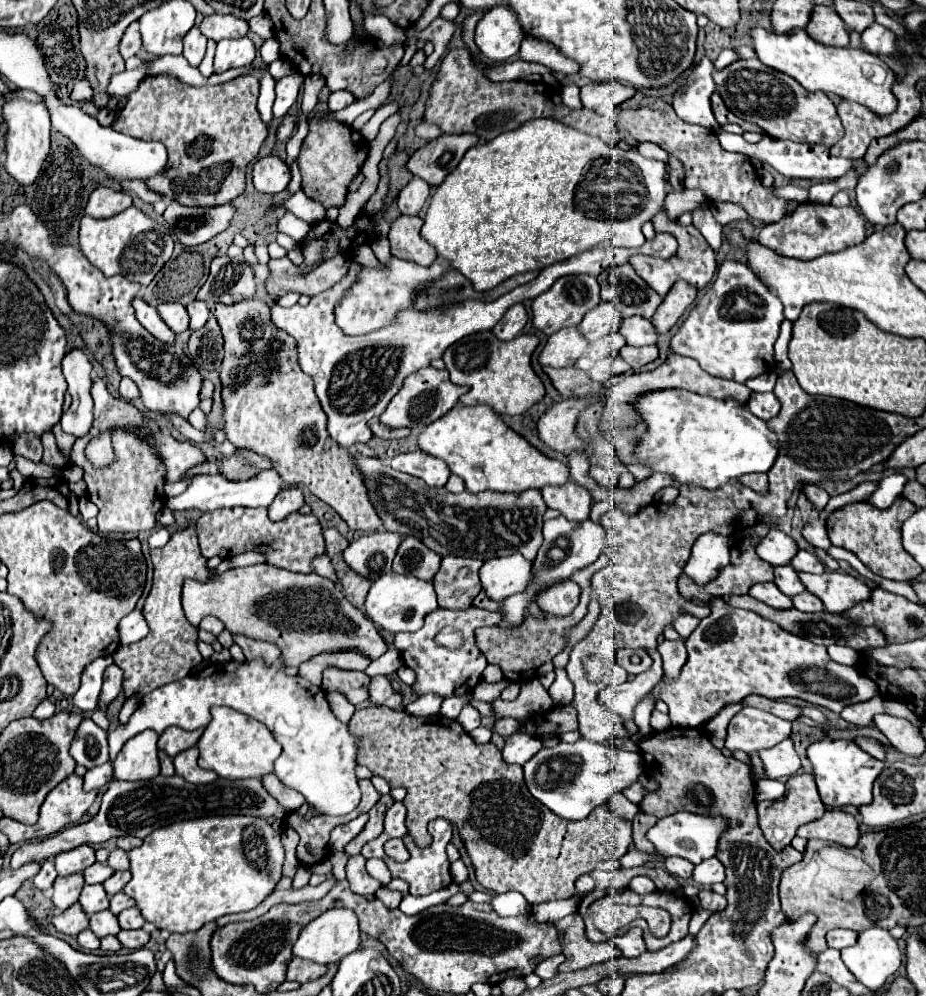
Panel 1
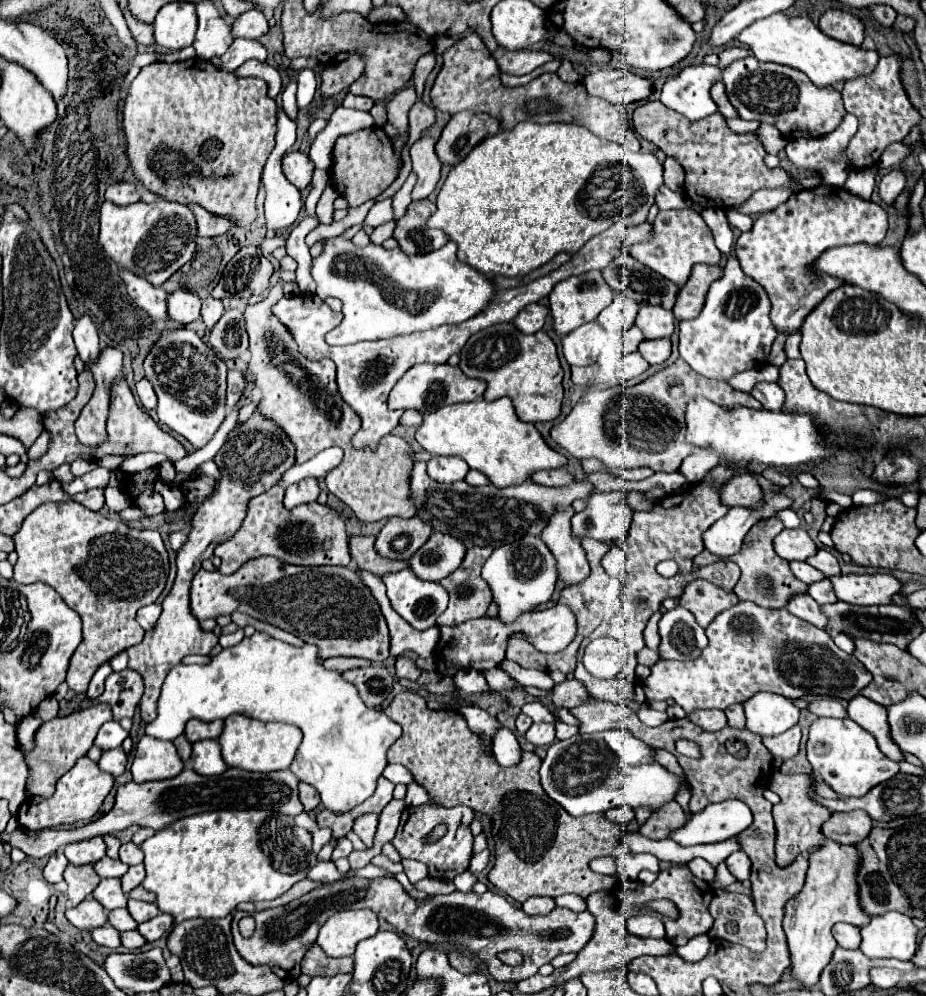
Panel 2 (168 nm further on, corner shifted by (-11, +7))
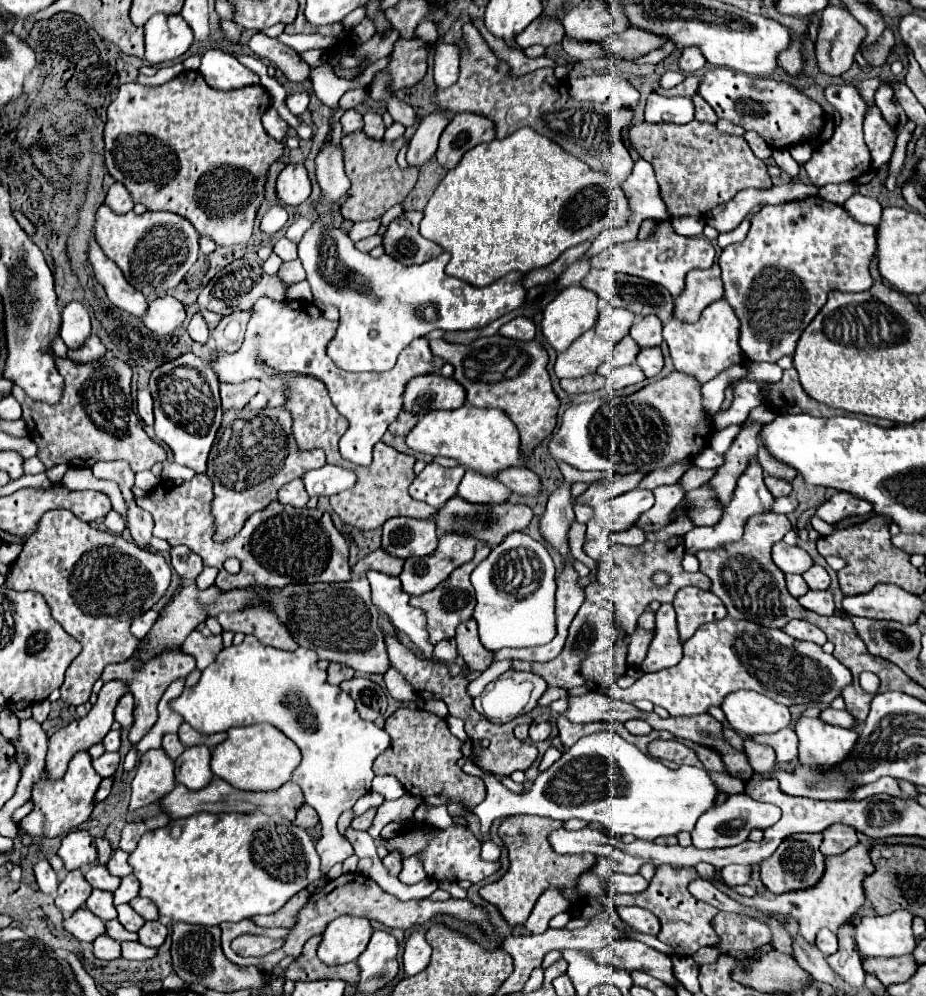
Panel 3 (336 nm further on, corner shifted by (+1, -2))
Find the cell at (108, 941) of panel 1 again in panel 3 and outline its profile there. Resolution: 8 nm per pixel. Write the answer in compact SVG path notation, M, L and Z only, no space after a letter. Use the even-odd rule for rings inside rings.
M124 941L122 943L122 957L124 959L136 959L136 961L146 961L146 959L154 959L158 955L158 949L154 947L144 947L142 943L132 943L132 941Z

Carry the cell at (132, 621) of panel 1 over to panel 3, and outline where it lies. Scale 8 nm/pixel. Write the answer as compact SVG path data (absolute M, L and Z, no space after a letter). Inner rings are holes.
M154 609L146 611L142 617L138 617L132 623L132 635L138 637L138 639L144 639L148 635L148 631L152 629L152 625L156 623L156 619L158 619L158 611L154 611Z

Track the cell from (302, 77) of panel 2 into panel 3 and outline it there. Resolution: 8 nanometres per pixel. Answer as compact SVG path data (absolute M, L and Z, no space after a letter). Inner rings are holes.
M292 93L292 95L286 97L284 103L286 103L286 107L288 107L288 111L290 111L292 115L300 117L300 115L308 109L308 101L310 101L308 93Z

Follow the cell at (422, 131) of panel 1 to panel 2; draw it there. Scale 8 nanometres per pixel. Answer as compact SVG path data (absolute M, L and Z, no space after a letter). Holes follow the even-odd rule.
M416 102L410 108L410 142L416 142L420 138L420 132L430 128L436 122L434 108L424 106L424 102Z

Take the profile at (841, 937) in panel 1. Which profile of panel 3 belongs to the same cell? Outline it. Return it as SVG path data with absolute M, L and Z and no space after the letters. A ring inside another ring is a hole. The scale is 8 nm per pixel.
M822 929L818 935L816 935L816 947L824 953L824 955L832 955L832 953L836 953L836 949L838 949L838 939L836 939L836 935L832 933L832 931L828 931L828 929Z

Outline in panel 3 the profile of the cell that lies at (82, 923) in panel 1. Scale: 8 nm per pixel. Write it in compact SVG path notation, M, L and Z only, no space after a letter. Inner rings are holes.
M80 907L72 917L64 919L64 929L78 941L94 941L98 935L106 933L104 921L90 913L86 907Z

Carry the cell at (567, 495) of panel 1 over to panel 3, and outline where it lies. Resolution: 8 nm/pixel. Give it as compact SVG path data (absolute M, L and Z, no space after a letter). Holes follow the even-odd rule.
M508 467L496 473L496 479L520 495L536 495L540 491L538 477L526 467Z

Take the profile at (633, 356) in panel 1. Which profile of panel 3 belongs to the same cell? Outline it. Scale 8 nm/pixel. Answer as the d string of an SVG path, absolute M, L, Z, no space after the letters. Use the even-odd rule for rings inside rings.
M652 347L652 349L642 349L636 357L636 363L640 365L640 369L644 371L646 377L654 377L662 371L664 367L664 357L660 347Z

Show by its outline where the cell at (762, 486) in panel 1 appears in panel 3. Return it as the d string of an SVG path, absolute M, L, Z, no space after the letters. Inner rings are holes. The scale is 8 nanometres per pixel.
M766 475L764 481L766 481L766 485L768 485L768 489L772 491L774 497L790 495L790 491L792 491L792 483L788 483L788 481L784 481L784 479L774 479L772 475Z

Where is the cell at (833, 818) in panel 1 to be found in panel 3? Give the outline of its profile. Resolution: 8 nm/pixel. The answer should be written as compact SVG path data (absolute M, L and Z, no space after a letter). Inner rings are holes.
M832 825L822 835L824 835L824 841L822 841L820 851L824 855L840 855L840 853L848 851L850 847L858 845L856 829L848 827L848 825Z

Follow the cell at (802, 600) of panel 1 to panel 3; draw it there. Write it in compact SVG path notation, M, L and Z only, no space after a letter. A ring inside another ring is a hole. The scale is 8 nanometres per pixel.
M808 591L798 599L800 605L818 615L834 615L834 599L830 591Z

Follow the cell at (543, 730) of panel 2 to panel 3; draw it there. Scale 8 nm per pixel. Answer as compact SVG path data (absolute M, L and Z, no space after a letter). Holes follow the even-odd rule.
M532 723L530 725L530 741L534 741L534 743L544 741L550 737L550 731L552 731L550 723Z

